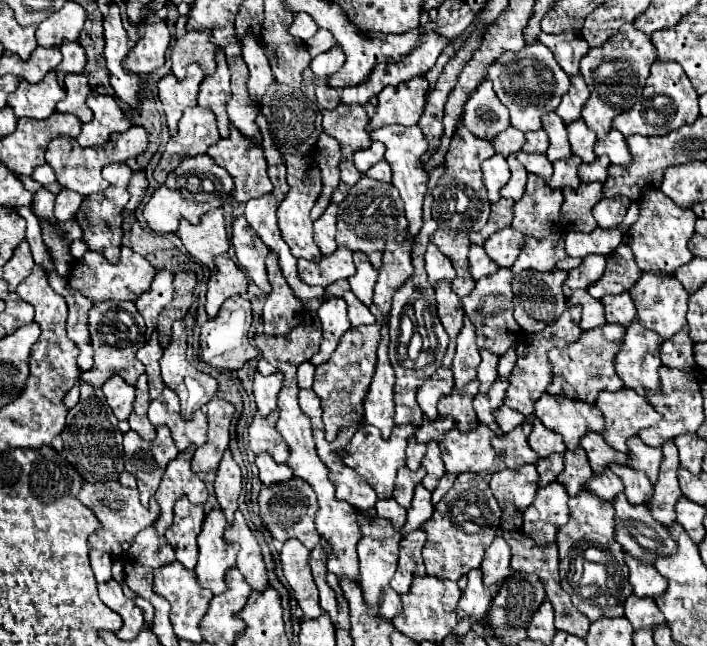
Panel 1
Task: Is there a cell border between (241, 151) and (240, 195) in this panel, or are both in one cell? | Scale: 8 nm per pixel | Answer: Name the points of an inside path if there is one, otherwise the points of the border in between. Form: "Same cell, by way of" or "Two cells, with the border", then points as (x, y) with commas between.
Same cell, by way of (242, 173)

